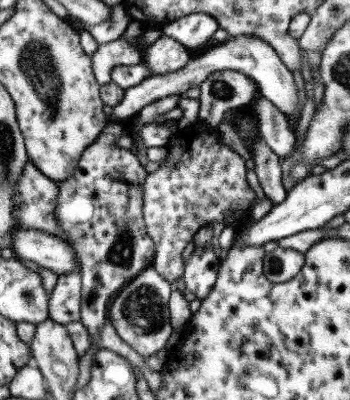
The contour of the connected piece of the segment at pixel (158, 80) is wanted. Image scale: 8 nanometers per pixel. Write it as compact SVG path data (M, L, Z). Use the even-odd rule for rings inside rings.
M242 35L228 37L218 47L214 47L210 51L194 53L188 64L176 72L160 76L148 76L138 85L123 90L122 99L112 106L112 112L108 115L108 122L116 121L116 123L122 122L126 125L140 109L151 101L156 101L156 99L170 94L184 94L188 88L198 86L208 75L217 70L235 70L244 74L255 84L258 94L272 102L286 118L292 111L296 111L298 93L291 72L280 62L280 58L276 56L270 45L253 36Z

